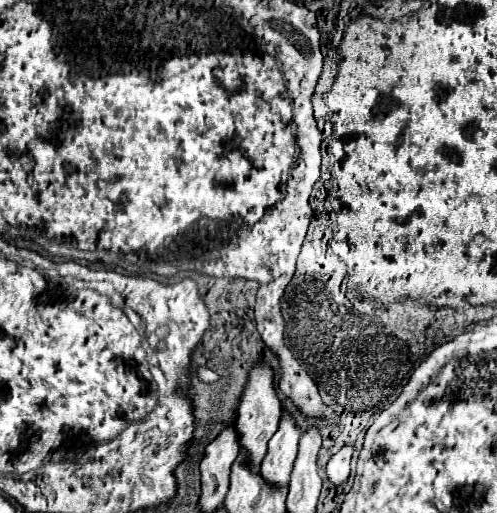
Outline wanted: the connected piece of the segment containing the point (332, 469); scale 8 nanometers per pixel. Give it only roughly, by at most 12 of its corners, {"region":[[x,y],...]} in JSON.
{"region":[[353,447],[335,453],[327,467],[327,479],[339,487],[349,479]]}

